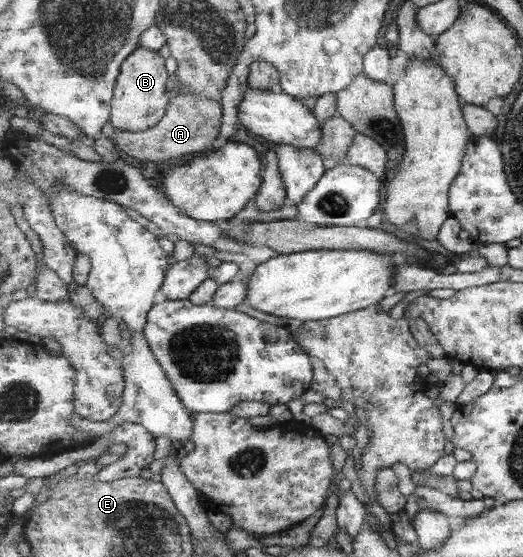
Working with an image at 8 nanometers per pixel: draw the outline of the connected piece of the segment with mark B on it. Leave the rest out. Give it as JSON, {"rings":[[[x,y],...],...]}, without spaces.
{"rings":[[[140,46],[122,64],[121,72],[118,76],[118,83],[114,89],[114,99],[112,100],[112,115],[110,124],[115,129],[127,130],[129,132],[143,132],[157,126],[167,112],[173,94],[167,91],[167,82],[171,78],[171,73],[167,70],[166,59],[155,49]]]}

